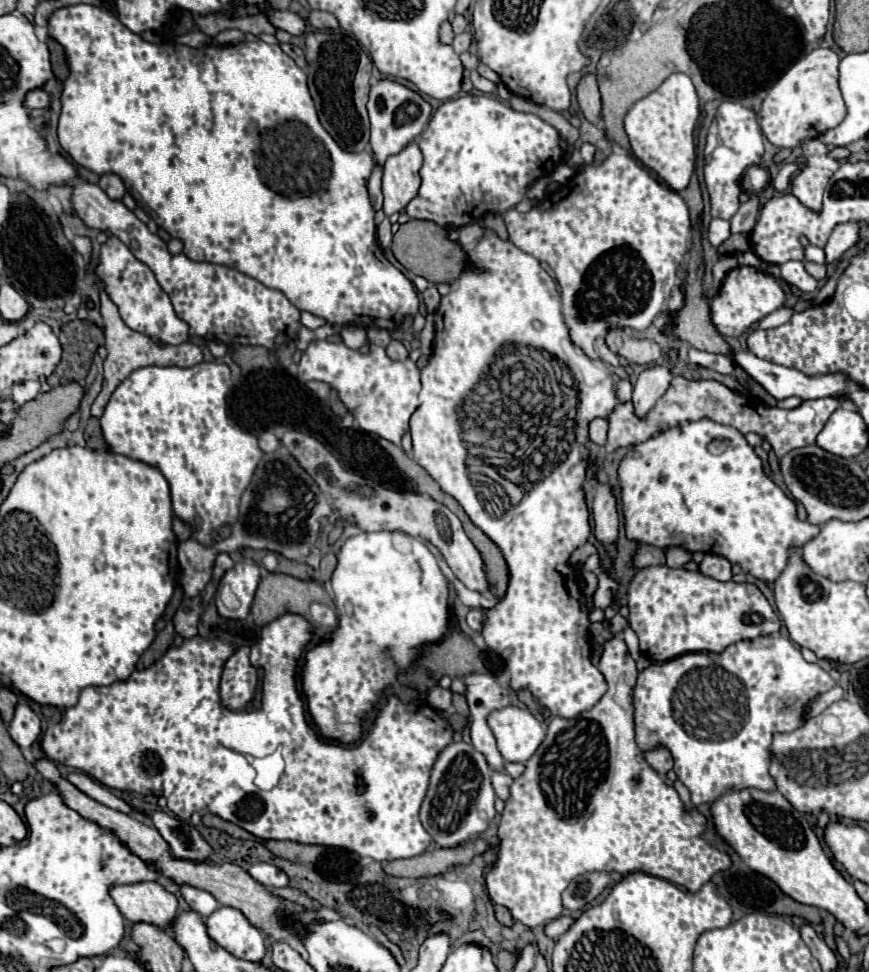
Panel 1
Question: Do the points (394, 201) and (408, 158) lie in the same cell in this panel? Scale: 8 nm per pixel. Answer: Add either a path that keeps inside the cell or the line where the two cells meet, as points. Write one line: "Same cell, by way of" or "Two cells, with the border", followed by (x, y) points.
Same cell, by way of (403, 180)

